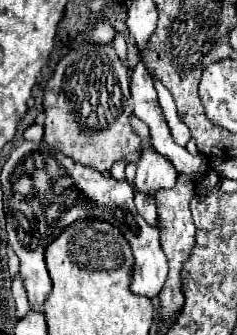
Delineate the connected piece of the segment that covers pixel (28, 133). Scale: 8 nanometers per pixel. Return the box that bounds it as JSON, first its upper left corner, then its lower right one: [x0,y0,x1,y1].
[23,115,43,143]

